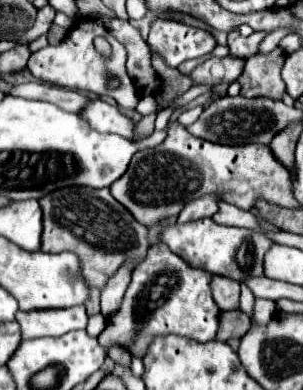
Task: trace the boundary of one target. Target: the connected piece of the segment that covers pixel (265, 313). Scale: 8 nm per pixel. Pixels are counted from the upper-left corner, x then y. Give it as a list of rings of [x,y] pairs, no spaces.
[[[256,299],[254,311],[250,315],[252,323],[254,325],[268,325],[270,319],[272,319],[272,315],[274,315],[274,309],[276,309],[276,303],[266,301],[266,299]]]

